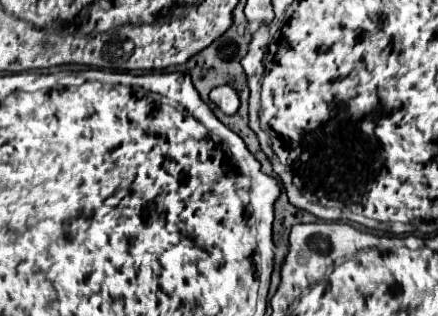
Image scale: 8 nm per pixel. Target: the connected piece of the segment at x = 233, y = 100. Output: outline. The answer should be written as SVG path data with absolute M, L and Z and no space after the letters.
M221 85L221 87L215 87L211 91L211 101L225 113L225 115L235 115L241 107L241 99L239 99L239 93L229 87L229 85Z

